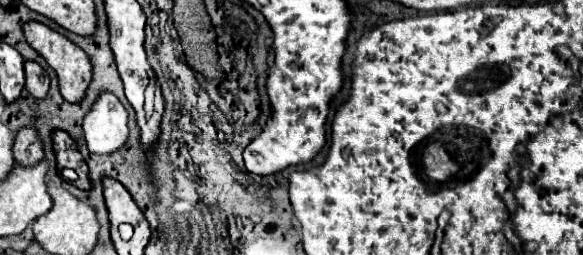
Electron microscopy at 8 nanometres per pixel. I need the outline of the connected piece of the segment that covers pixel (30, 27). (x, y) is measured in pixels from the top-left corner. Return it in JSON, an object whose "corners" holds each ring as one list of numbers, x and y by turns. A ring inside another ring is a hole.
{"corners":[[28,21,28,25,24,25,24,37,26,37,28,43,34,45,36,53,40,53,46,59,46,63,56,71,58,87,60,87,62,97,70,103,78,103,84,97,86,87,92,79,92,65,90,65,86,53,78,45,74,45,70,39,60,35,58,31,50,29,50,27,46,27,44,23,38,23,38,21]]}

